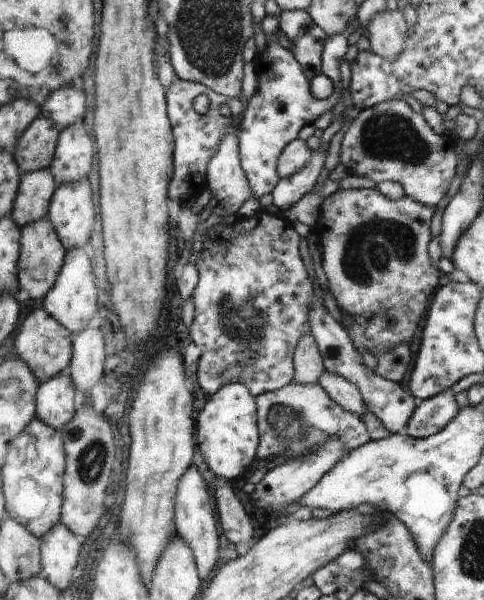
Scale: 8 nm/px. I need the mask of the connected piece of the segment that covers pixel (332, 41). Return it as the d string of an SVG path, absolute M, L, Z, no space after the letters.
M273 33L271 36L266 36L267 48L261 53L256 53L254 57L255 74L257 76L257 91L249 100L246 100L246 109L242 114L242 119L238 126L239 148L242 151L242 167L246 171L246 175L249 177L250 187L253 189L253 195L251 199L247 200L243 204L240 216L243 218L249 218L255 216L259 212L262 212L260 199L265 194L269 194L278 184L279 173L277 168L277 160L282 155L283 148L291 142L291 140L297 138L297 134L301 131L303 126L307 124L313 124L317 118L320 118L325 112L334 108L339 108L342 102L343 84L341 80L341 70L339 70L339 64L343 62L345 54L348 51L348 38L345 38L344 34L335 34L327 37L327 41L323 45L323 52L321 52L321 72L326 75L333 84L332 94L325 99L315 99L311 94L310 80L303 72L298 60L295 60L295 55L289 52L289 49L281 47L277 42L277 36L279 34Z

